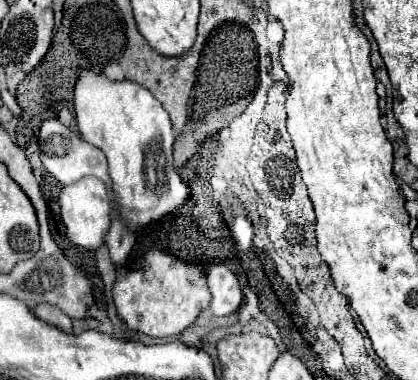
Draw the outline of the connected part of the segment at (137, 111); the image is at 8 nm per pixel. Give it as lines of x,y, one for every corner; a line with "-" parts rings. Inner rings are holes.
80,68
74,110
82,138
106,154
118,212
132,230
184,204
188,188
172,164
170,116
148,88
130,80
114,82
104,72

